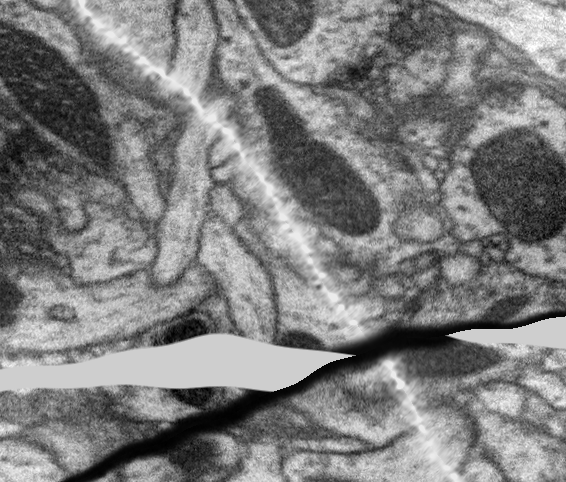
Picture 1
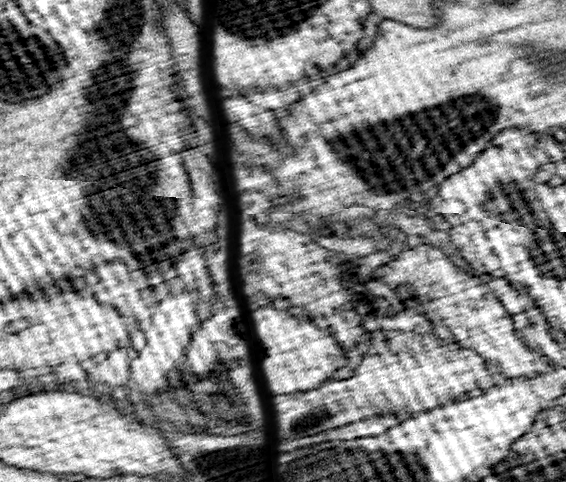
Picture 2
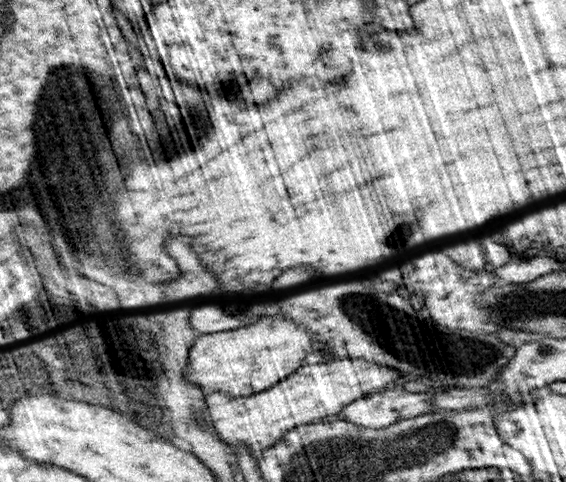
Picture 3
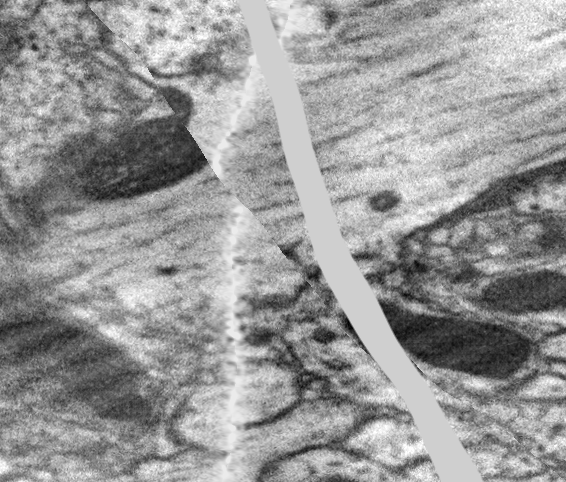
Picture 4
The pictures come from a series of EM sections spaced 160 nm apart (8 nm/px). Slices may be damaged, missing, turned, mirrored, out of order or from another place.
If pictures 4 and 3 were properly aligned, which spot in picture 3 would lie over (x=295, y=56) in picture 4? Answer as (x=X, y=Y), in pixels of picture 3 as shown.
(x=302, y=98)

